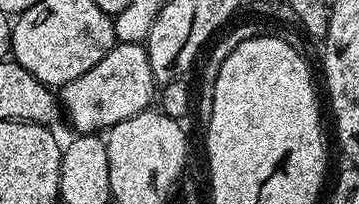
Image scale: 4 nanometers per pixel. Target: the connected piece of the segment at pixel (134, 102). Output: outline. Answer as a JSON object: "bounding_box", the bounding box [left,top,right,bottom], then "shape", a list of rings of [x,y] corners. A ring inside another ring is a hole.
{"bounding_box":[57,44,157,135],"shape":[[[116,44],[97,63],[97,67],[89,67],[85,75],[73,79],[58,90],[57,97],[61,102],[62,112],[65,114],[65,121],[72,125],[79,135],[99,135],[111,129],[117,123],[125,119],[135,117],[144,112],[152,104],[147,98],[147,93],[156,96],[157,86],[153,77],[147,77],[149,59],[143,61],[147,54],[146,48],[141,53],[143,45],[137,49],[120,49]]]}

